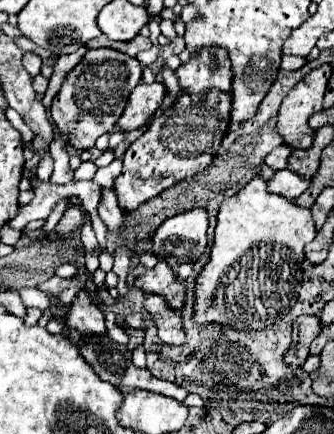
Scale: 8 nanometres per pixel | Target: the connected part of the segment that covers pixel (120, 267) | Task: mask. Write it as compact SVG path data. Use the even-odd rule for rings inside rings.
M120 244L118 250L116 250L116 254L114 254L114 270L112 270L112 272L118 276L118 286L116 286L116 288L118 288L120 294L128 292L128 288L126 288L126 278L128 278L130 266L132 266L130 256L132 256L132 252L128 250L128 244Z

